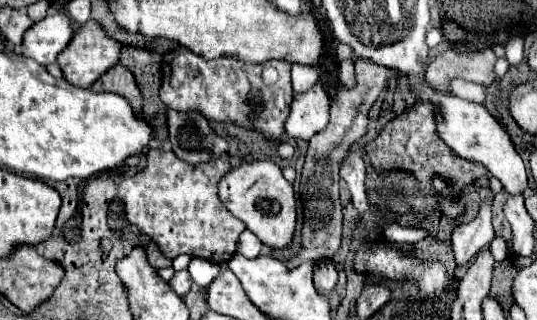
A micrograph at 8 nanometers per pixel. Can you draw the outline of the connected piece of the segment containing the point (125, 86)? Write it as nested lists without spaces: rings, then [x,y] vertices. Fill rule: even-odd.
[[[116,65],[112,67],[110,71],[106,71],[94,85],[92,89],[96,93],[118,93],[122,95],[124,99],[128,99],[128,103],[132,105],[134,113],[140,115],[142,113],[142,95],[136,87],[136,81],[134,81],[134,75],[130,71],[126,71],[122,65]]]

